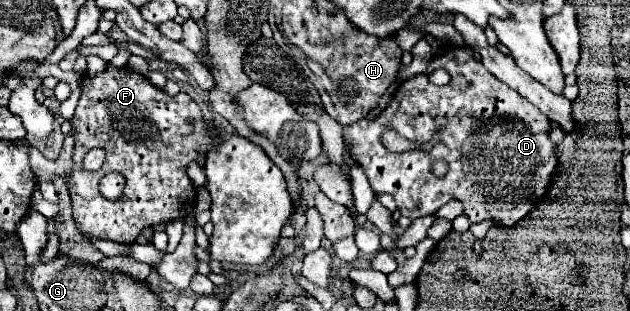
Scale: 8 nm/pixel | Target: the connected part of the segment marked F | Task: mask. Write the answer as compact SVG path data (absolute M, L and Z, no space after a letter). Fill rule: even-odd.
M123 67L123 69L103 69L99 73L81 75L81 97L71 119L73 137L75 137L75 155L73 155L73 175L69 179L73 217L81 233L95 235L99 239L109 239L115 243L133 243L135 237L145 229L157 223L169 223L175 219L185 219L195 209L195 185L187 177L187 165L197 161L197 149L201 145L211 145L211 133L203 125L201 109L197 103L191 103L187 93L175 97L153 87L147 77ZM193 119L193 125L187 121ZM91 147L105 149L105 163L99 171L85 171L81 161ZM117 171L125 177L123 193L117 201L107 201L99 191L99 181L105 173Z

